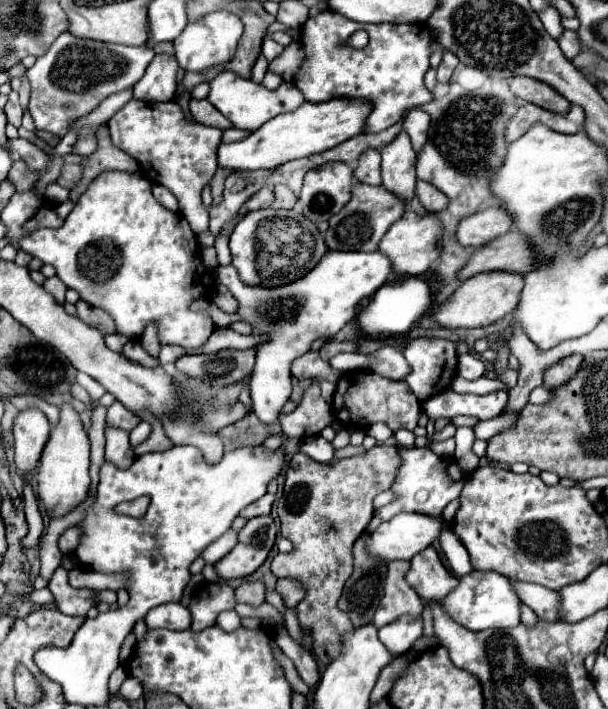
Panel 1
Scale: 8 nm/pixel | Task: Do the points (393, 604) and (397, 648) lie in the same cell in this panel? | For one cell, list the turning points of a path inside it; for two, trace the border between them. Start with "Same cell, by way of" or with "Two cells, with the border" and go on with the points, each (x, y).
Two cells, with the border (377, 629), (387, 626), (388, 624), (390, 624), (390, 622), (393, 622), (395, 619), (398, 619), (400, 618), (400, 616), (406, 614), (422, 615)

